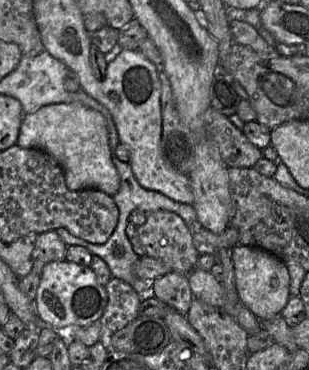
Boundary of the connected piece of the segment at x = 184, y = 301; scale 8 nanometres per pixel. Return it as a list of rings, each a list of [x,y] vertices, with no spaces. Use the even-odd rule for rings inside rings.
[[[170,272],[150,281],[152,295],[182,315],[186,315],[193,300],[188,275]]]

